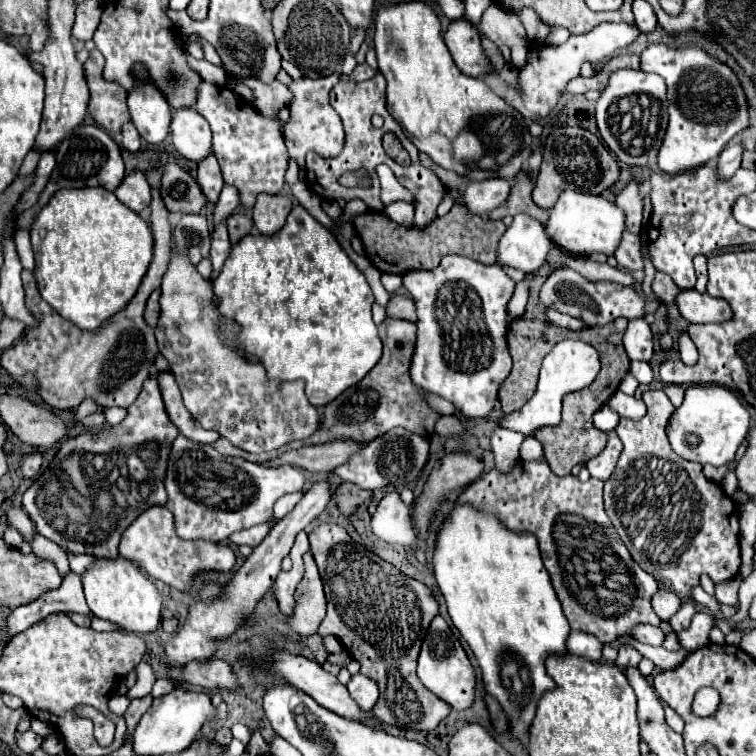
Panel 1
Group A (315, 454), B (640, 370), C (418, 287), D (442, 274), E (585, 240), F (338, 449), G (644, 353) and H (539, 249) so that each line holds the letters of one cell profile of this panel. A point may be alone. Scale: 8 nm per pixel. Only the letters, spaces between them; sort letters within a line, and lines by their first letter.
A F
B
C D
E
G
H

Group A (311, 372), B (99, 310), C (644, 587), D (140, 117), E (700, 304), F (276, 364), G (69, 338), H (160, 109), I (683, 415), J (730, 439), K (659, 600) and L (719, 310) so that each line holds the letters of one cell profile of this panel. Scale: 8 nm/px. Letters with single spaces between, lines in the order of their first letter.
A F
B
C
D H
E L
G
I J
K

